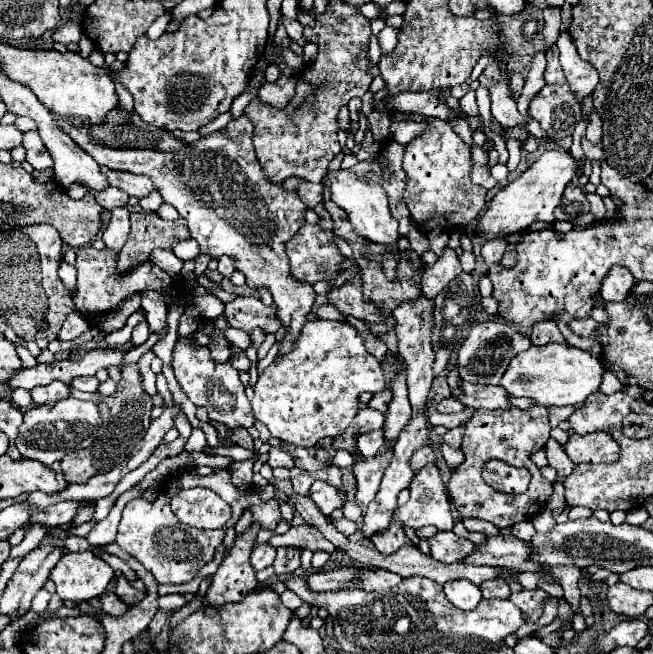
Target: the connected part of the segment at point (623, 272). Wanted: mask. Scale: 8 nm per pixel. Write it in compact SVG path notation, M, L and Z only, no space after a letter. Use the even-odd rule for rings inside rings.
M615 265L603 277L601 299L603 301L623 301L633 285L635 285L635 279L631 277L629 269L621 267L621 265Z

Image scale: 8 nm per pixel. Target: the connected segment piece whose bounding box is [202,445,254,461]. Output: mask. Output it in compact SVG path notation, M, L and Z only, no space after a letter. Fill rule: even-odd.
M233 445L230 447L221 446L216 448L205 447L204 453L215 454L221 456L231 457L235 461L252 459L254 457L254 451L245 449L239 445Z

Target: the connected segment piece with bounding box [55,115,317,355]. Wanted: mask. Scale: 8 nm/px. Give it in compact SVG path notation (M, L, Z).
M55 115L55 121L65 133L75 137L75 143L83 147L83 151L87 151L99 165L149 175L163 201L171 203L179 215L187 219L191 237L201 245L203 253L213 257L233 257L235 269L247 277L247 285L251 289L263 285L271 291L279 309L277 315L287 327L279 355L293 345L317 299L311 283L299 281L291 275L291 263L285 251L285 243L305 223L307 205L299 199L297 191L285 191L283 183L275 185L265 177L263 167L253 153L253 125L247 117L241 115L239 119L229 121L225 129L201 137L195 143L187 143L179 151L111 149L93 143L87 129L75 127L59 115Z

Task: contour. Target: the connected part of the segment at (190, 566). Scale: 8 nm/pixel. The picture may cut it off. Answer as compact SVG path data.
M169 483L167 487L159 491L153 503L141 497L129 501L123 509L123 517L121 517L115 541L123 551L135 557L147 571L151 571L157 583L179 585L179 583L189 583L191 579L195 579L201 567L215 557L215 551L225 537L225 529L205 531L205 529L181 525L175 519L169 505L173 493L175 491L171 489L171 483Z

